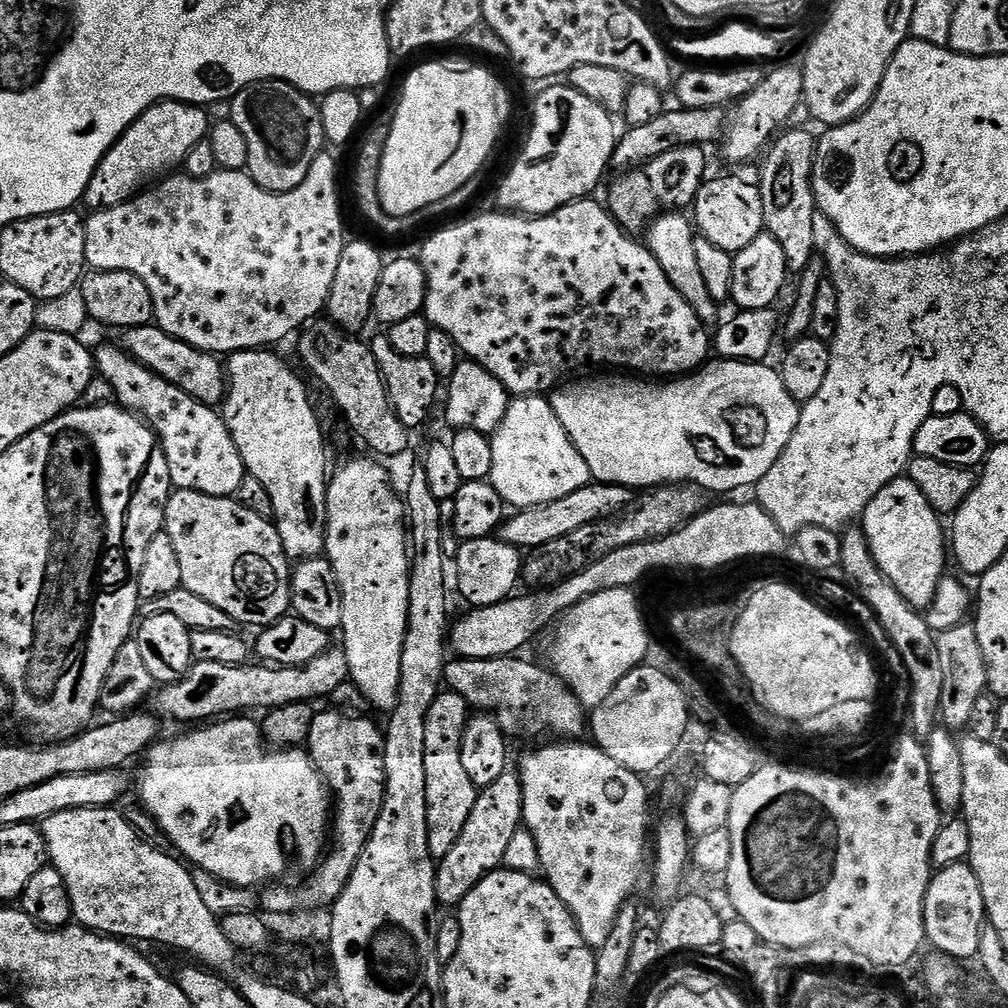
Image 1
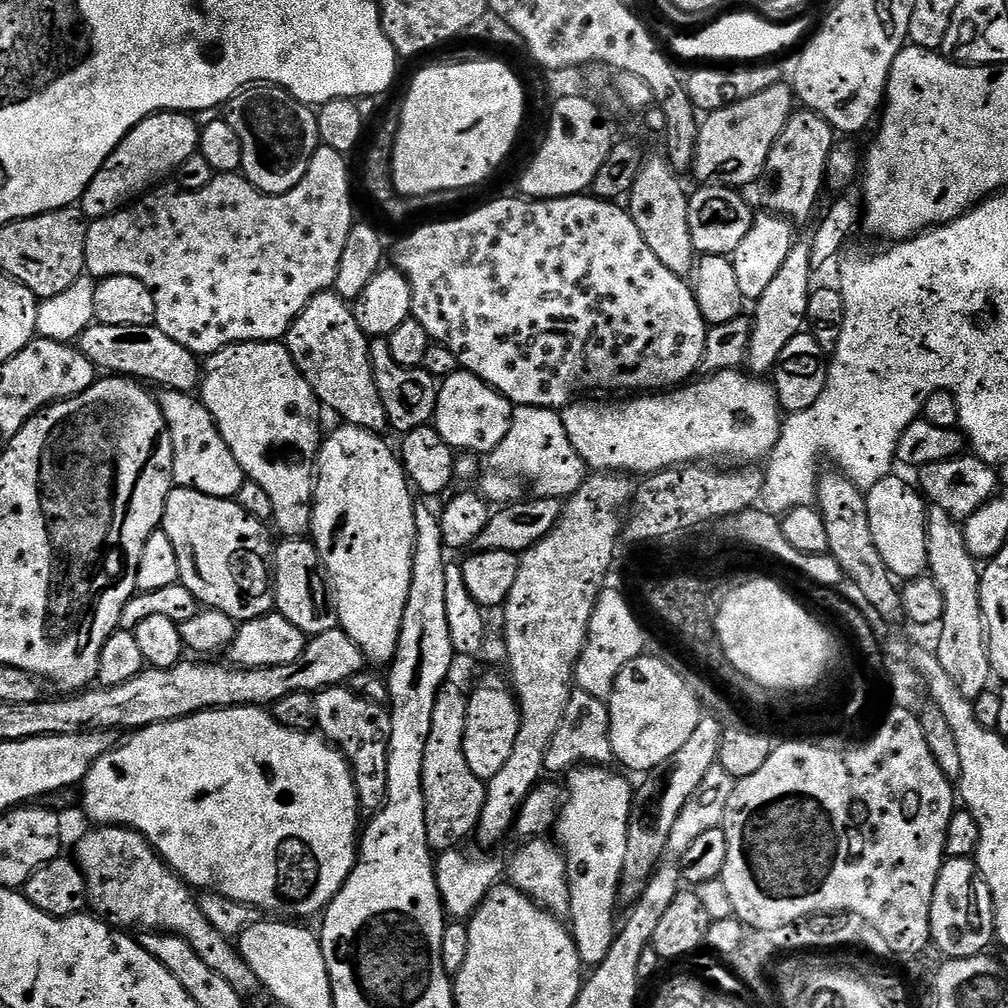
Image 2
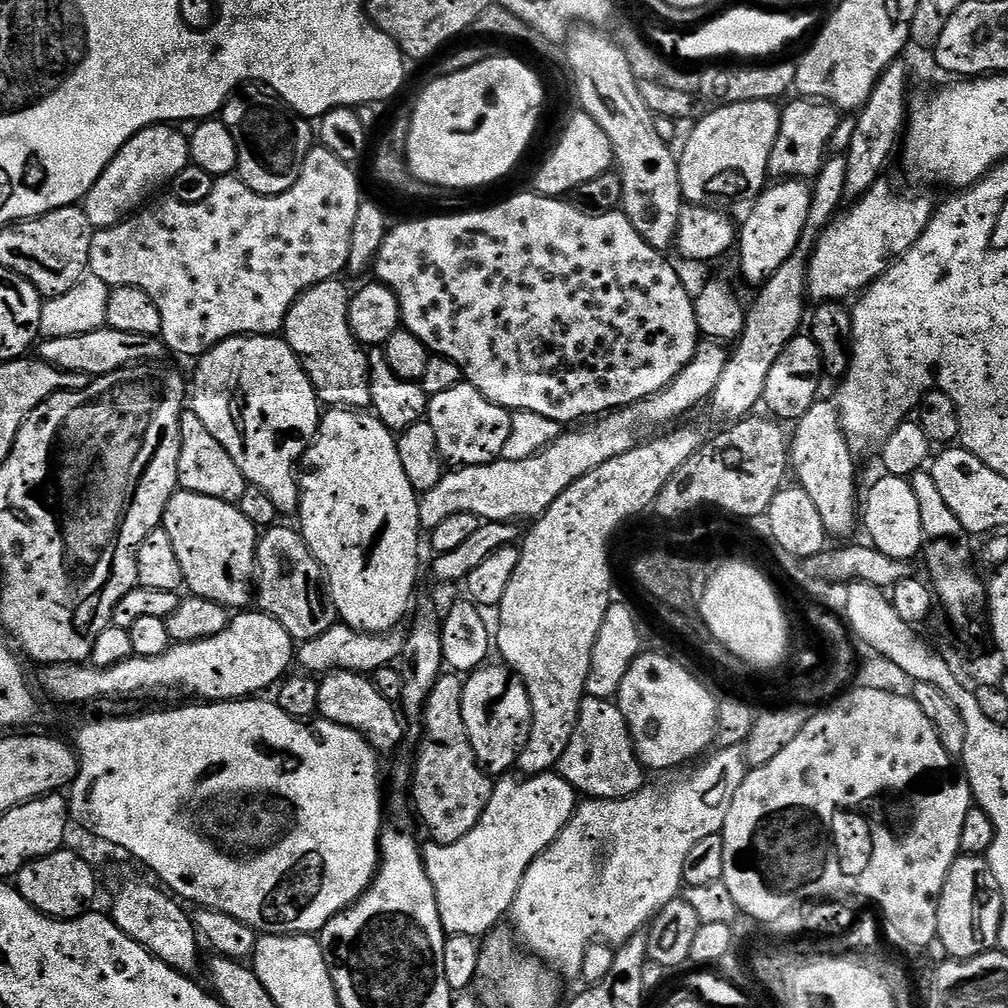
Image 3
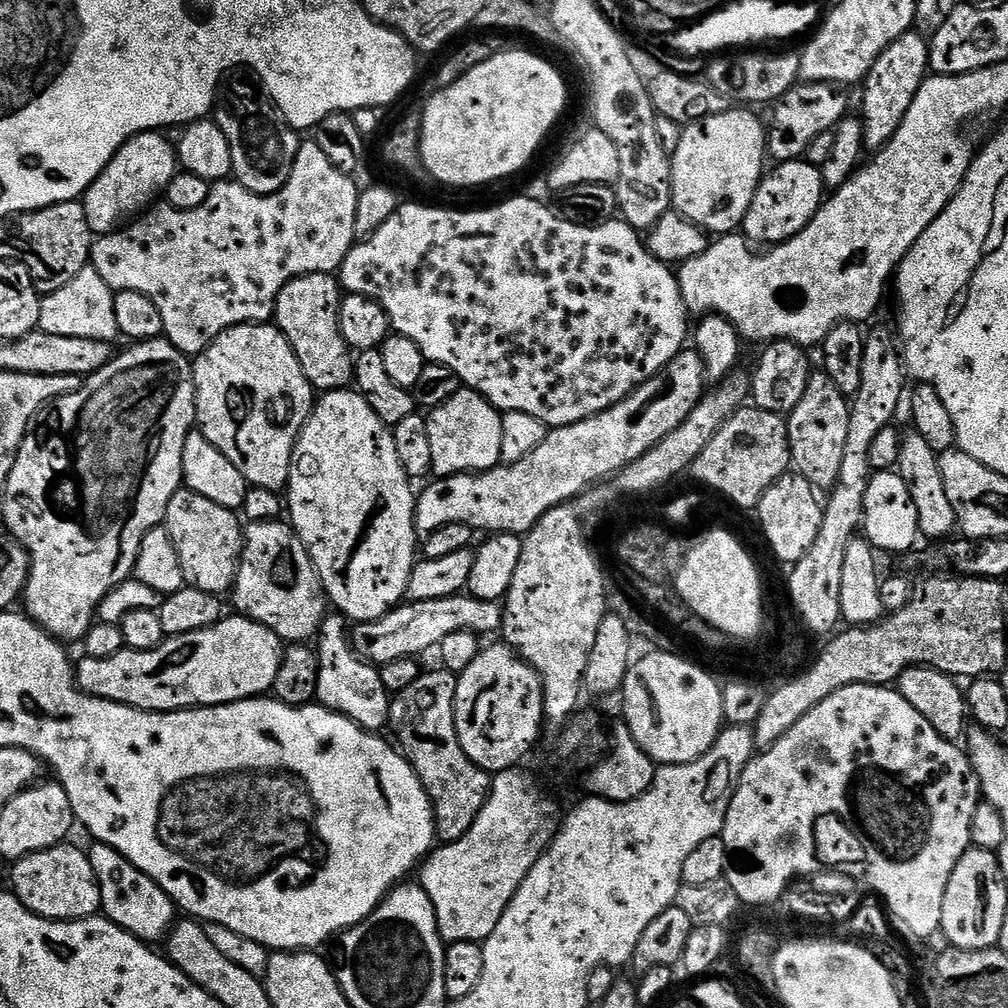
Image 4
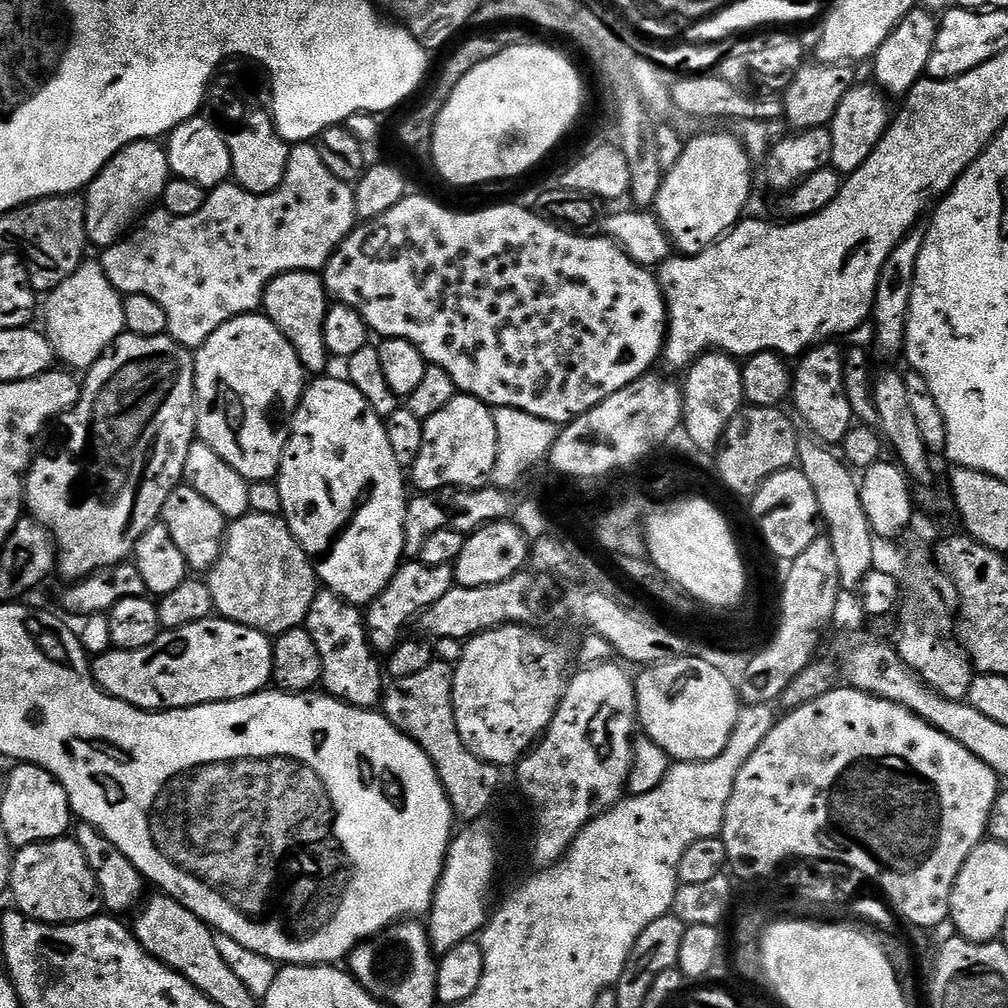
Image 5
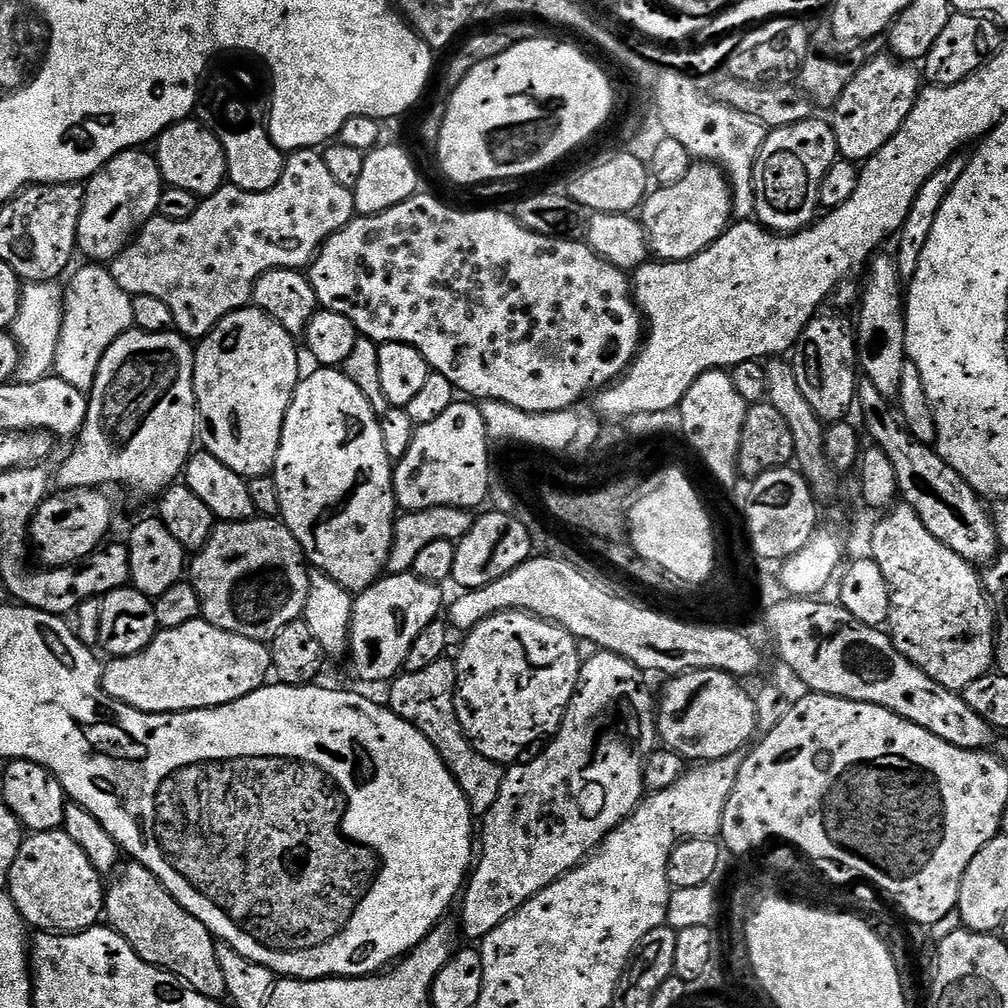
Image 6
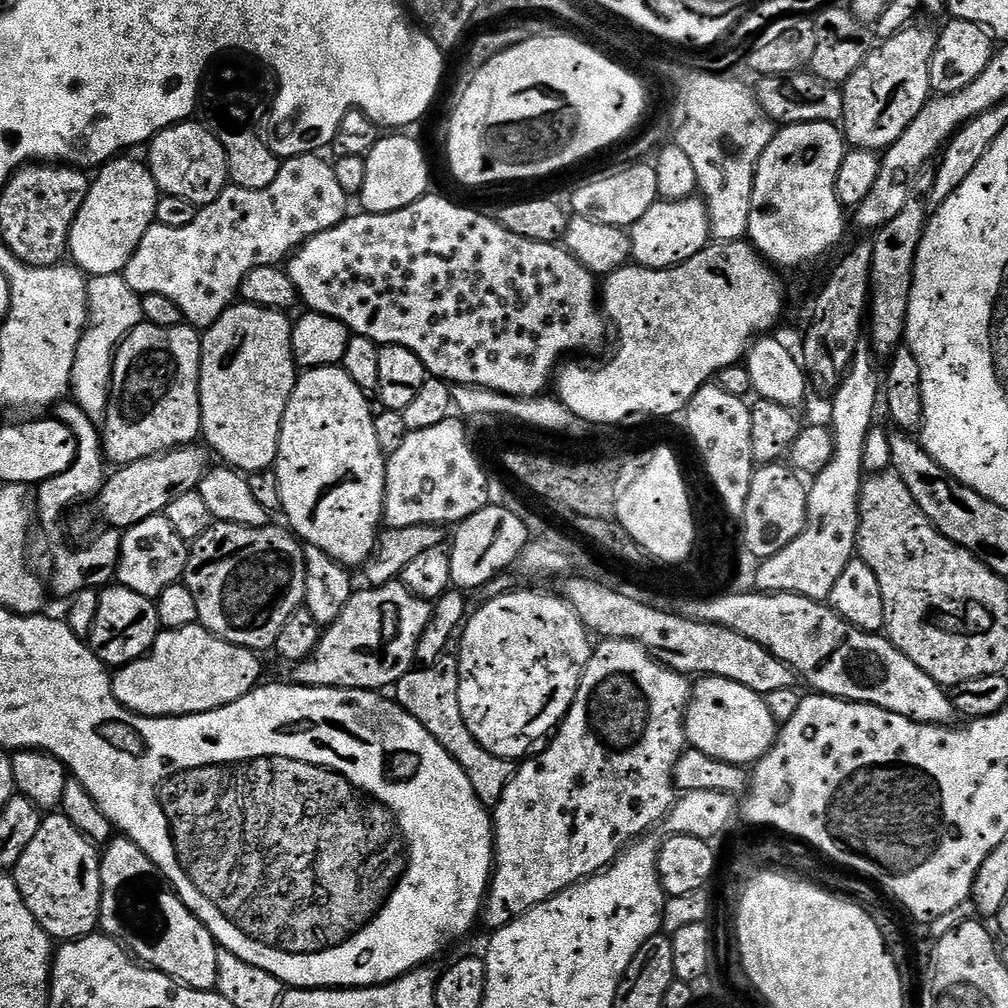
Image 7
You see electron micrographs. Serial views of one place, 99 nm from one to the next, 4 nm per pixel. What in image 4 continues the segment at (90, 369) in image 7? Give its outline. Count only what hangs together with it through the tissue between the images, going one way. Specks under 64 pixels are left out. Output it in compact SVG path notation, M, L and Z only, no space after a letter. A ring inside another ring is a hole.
M90 266L78 270L62 290L54 290L41 299L39 331L66 338L115 341L120 336L118 318L114 316L115 297L116 293L98 270Z

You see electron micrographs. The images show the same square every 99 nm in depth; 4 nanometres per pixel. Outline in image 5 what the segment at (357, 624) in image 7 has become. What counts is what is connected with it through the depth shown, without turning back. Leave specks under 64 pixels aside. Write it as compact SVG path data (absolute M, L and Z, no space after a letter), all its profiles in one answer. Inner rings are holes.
M419 562L401 563L390 586L386 586L386 590L382 590L380 597L372 601L366 608L368 638L373 649L380 654L391 652L405 635L404 627L411 620L413 623L414 617L423 612L425 608L438 602L438 598L442 598L442 594L449 592L455 584L456 574L451 564L426 566Z

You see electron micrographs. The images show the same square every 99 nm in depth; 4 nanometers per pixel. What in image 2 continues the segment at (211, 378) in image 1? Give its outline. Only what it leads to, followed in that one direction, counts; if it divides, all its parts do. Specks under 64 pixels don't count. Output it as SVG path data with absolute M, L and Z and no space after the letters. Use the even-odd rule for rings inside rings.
M93 322L80 335L78 347L86 358L90 358L90 362L98 370L147 382L149 385L161 384L159 387L169 392L192 394L199 389L202 383L201 361L193 352L186 350L186 346L178 346L174 338L162 334L162 330L155 324L106 326Z

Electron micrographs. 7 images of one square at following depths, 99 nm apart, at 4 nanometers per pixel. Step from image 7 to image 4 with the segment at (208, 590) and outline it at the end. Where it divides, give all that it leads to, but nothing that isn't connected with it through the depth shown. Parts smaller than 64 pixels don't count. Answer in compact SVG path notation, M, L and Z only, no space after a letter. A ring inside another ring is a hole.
M271 520L270 522L249 523L244 528L244 553L236 571L236 582L230 589L232 604L237 613L274 630L284 642L308 642L319 633L320 624L329 615L330 605L324 594L324 587L312 564L306 546L296 537L291 523Z

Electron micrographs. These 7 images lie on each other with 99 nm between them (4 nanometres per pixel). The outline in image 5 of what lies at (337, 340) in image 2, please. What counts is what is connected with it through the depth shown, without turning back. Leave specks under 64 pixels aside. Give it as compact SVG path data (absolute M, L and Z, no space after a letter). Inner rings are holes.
M319 271L287 272L274 278L264 288L263 315L267 316L270 322L274 322L274 326L278 326L278 330L282 330L282 334L290 342L290 346L294 346L305 373L323 373L327 369L324 367L330 363L324 333L329 307L330 297L324 288L323 275Z

